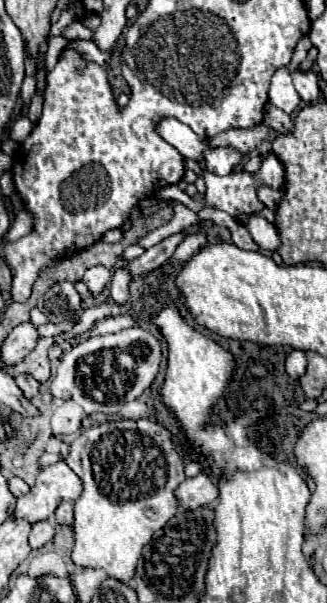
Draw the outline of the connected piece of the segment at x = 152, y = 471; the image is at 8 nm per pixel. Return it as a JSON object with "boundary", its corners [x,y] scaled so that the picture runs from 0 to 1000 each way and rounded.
{"boundary":[[[370,695],[248,718],[211,738],[199,765],[254,798],[254,818],[229,831],[223,934],[309,940],[333,957],[394,967],[431,910],[541,847],[529,811],[566,794],[554,748],[523,718],[474,698]]]}

